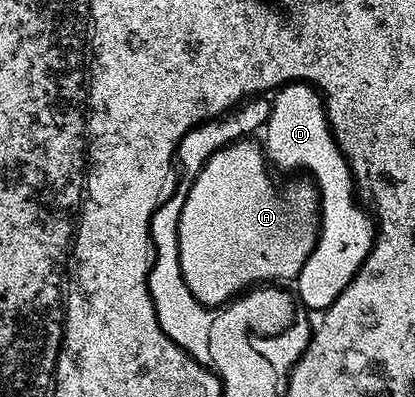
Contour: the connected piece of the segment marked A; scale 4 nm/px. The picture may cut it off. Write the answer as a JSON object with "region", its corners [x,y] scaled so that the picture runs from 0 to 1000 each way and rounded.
{"region":[[[566,353],[549,368],[535,368],[516,388],[499,398],[487,416],[487,431],[477,436],[477,469],[467,469],[467,489],[458,489],[458,501],[448,506],[448,539],[439,539],[439,572],[429,587],[434,627],[439,630],[439,670],[448,670],[448,700],[458,700],[458,720],[477,730],[477,751],[496,751],[496,761],[525,761],[525,751],[545,751],[554,730],[578,736],[578,725],[590,720],[610,723],[612,710],[670,710],[677,700],[708,705],[725,693],[733,665],[752,635],[752,625],[766,602],[766,572],[771,567],[771,531],[766,524],[766,471],[735,446],[718,443],[711,458],[699,458],[680,481],[670,481],[665,461],[651,451],[655,441],[653,421],[636,385],[634,370],[622,368],[612,353]]]}

